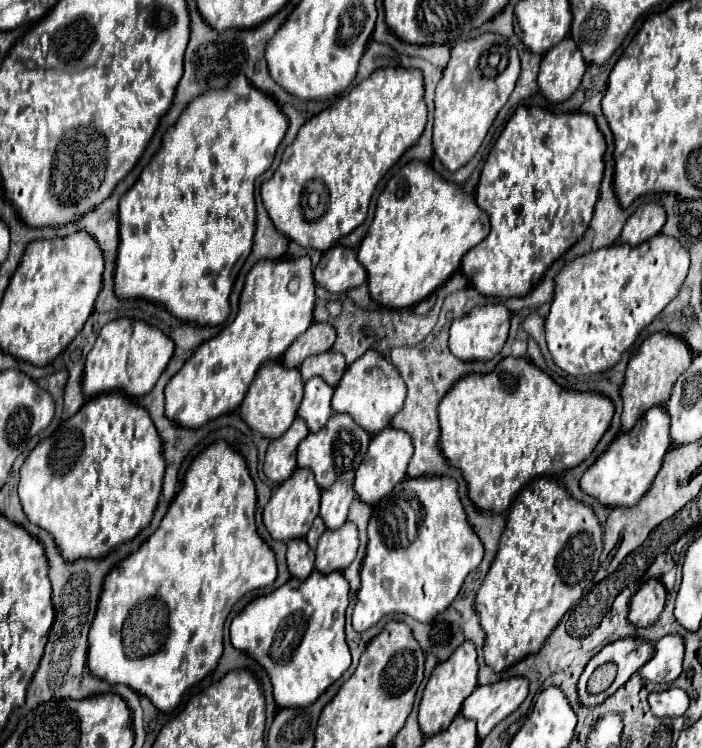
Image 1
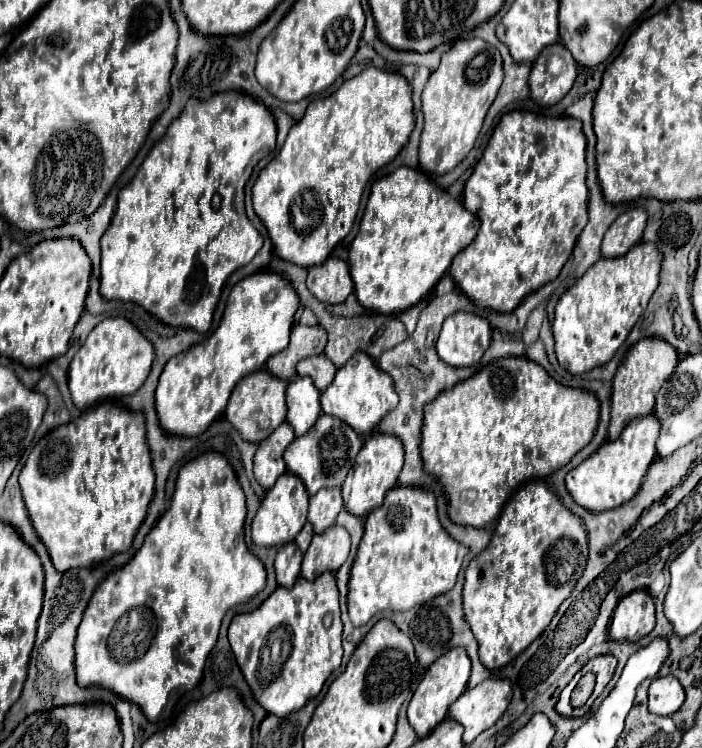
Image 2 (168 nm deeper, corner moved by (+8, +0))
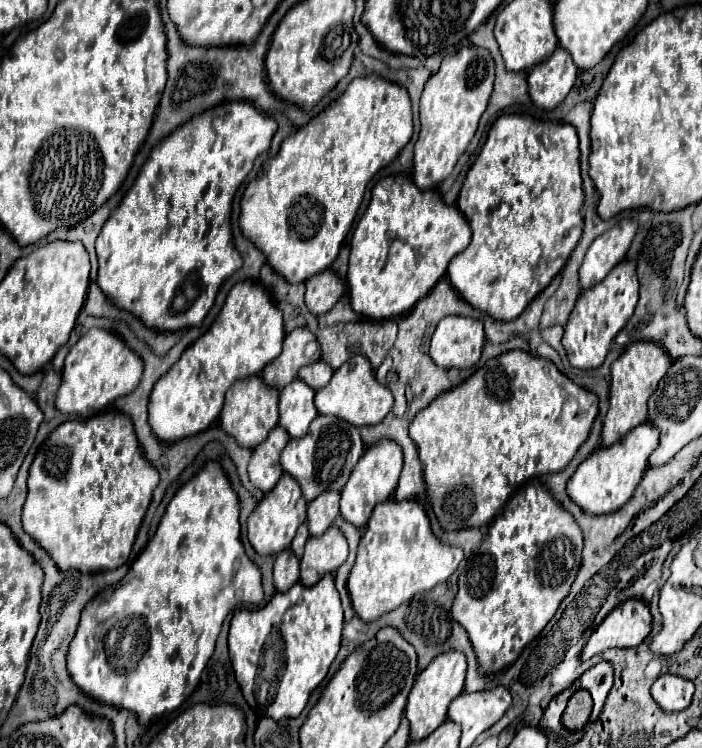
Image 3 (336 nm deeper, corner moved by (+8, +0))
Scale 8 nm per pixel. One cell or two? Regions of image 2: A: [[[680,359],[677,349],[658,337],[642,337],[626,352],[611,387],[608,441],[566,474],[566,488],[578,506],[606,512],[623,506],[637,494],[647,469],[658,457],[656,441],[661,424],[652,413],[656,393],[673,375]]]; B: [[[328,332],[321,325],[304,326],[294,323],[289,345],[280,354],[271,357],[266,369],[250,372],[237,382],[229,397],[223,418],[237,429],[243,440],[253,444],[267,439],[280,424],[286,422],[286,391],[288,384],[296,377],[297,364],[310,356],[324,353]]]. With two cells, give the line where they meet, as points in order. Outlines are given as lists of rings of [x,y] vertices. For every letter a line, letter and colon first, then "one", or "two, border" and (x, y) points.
A: two, border (651, 413), (634, 417), (616, 438), (608, 441)
B: two, border (266, 368), (272, 375), (289, 381)

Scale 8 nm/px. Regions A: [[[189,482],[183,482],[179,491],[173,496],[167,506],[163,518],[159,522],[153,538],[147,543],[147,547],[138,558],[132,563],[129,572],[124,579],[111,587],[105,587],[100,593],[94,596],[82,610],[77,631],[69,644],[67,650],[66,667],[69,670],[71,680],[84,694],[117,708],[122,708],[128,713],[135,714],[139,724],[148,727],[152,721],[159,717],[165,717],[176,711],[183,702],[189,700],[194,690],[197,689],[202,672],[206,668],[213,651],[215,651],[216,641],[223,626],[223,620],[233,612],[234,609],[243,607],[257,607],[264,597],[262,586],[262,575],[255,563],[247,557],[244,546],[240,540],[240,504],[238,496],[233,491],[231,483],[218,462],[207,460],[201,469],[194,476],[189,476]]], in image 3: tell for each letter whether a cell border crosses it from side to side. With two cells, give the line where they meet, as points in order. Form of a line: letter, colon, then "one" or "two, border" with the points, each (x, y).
A: one

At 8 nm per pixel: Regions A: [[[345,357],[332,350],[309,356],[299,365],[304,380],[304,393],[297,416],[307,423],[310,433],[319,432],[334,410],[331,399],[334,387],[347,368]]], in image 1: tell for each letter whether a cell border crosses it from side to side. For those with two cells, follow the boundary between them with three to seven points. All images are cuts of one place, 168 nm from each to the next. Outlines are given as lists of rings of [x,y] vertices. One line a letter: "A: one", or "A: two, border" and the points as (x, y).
A: two, border (304, 382), (313, 376), (318, 376), (333, 387)

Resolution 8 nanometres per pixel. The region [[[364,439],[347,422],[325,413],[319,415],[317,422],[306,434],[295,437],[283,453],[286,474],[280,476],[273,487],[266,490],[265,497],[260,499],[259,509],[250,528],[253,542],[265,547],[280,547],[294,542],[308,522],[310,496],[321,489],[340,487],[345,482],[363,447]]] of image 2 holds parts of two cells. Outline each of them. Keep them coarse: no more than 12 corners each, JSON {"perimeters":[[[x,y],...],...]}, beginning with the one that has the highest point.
{"perimeters":[[[322,413],[285,449],[310,496],[340,487],[364,439]],[[286,471],[260,499],[253,542],[294,542],[308,522],[310,495]]]}

